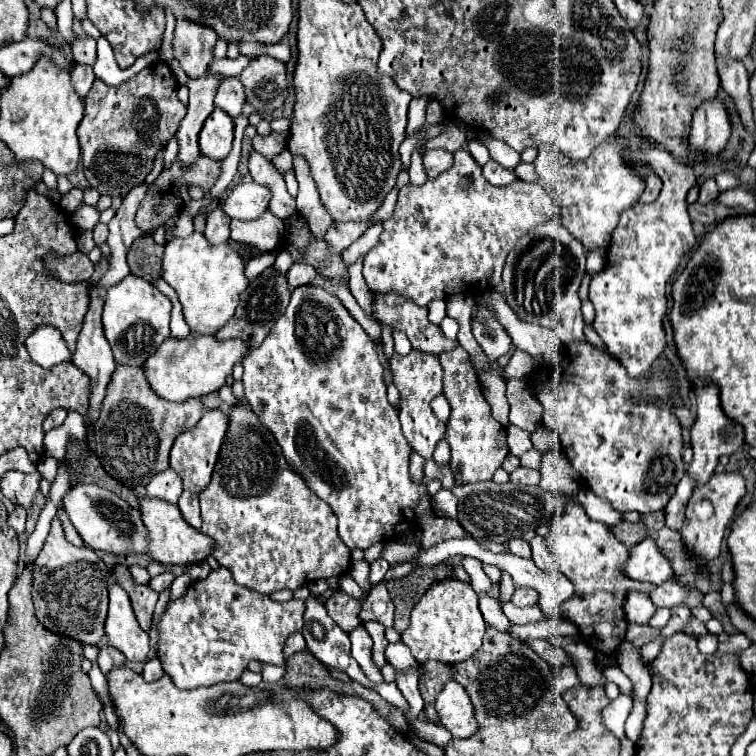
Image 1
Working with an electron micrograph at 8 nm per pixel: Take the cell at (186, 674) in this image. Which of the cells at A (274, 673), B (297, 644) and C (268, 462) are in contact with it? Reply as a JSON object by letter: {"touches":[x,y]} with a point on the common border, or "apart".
{"A":{"touches":[273,663]},"B":{"touches":[285,641]},"C":{"touches":[241,583]}}

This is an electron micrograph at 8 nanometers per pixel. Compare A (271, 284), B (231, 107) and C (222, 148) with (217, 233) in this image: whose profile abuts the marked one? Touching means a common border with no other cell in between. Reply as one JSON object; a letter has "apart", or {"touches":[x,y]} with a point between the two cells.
{"A":"apart","B":"apart","C":"apart"}

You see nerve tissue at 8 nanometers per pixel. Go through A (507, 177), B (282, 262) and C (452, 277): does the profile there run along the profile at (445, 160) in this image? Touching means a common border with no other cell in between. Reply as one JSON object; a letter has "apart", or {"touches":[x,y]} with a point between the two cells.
{"A":"apart","B":"apart","C":{"touches":[446,170]}}

